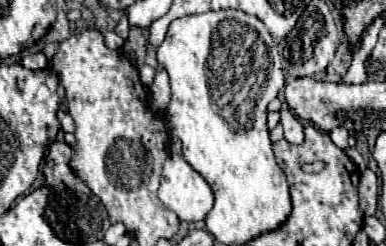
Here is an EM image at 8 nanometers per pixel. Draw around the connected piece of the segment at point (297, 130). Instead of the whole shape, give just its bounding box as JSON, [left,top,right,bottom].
[281,109,305,145]

